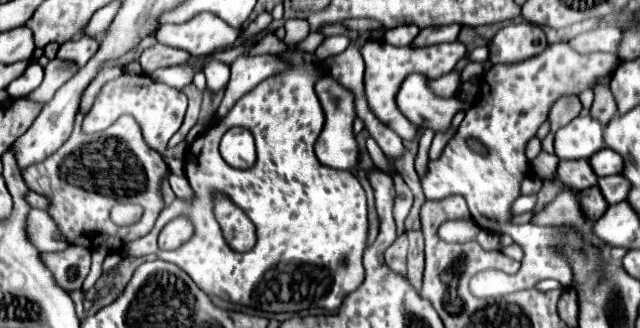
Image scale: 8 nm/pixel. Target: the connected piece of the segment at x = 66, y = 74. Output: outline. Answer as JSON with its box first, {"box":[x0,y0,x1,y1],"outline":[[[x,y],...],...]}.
{"box":[28,58,78,104],"outline":[[[54,58],[48,62],[48,66],[44,68],[44,82],[40,84],[40,88],[36,88],[32,94],[28,94],[30,100],[36,100],[40,104],[46,104],[54,92],[66,82],[70,80],[74,74],[78,72],[78,64],[70,62],[70,60],[60,60]]]}

